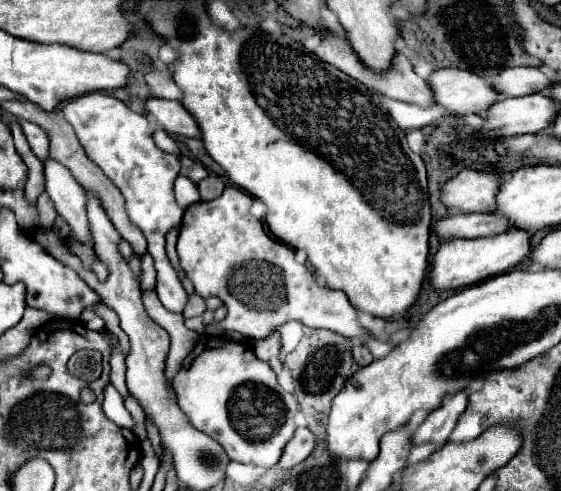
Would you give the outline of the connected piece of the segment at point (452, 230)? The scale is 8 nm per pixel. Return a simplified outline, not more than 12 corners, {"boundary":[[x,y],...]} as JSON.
{"boundary":[[494,213],[446,215],[434,225],[440,239],[474,239],[512,227]]}

